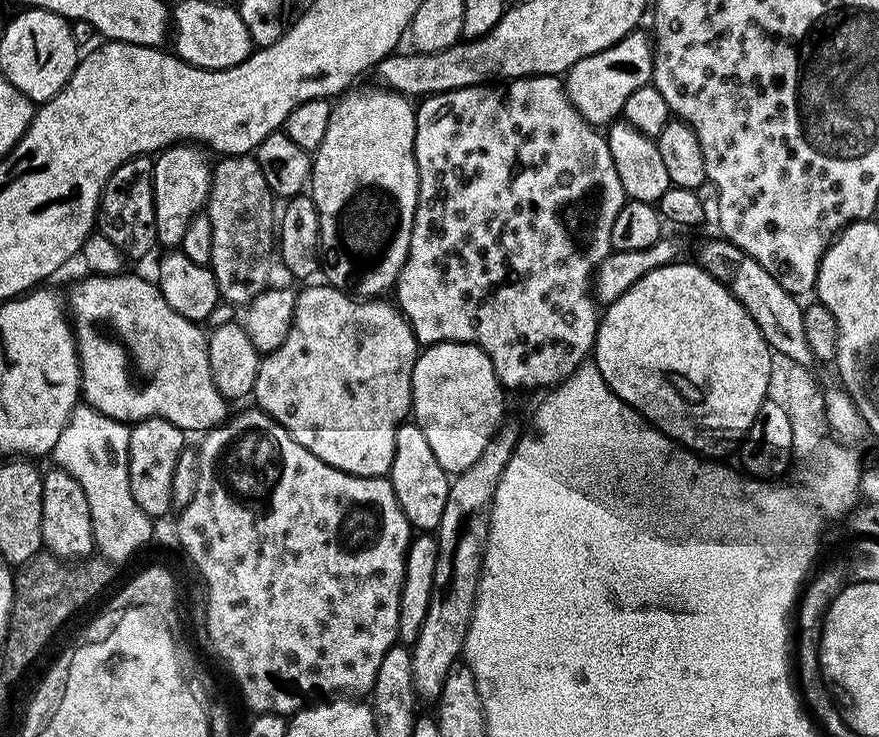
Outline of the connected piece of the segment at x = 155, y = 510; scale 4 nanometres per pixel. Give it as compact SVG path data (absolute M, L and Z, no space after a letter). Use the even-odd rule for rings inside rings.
M152 416L148 420L138 420L131 425L129 434L129 480L134 502L142 506L145 514L153 518L164 516L174 508L171 487L174 468L186 447L185 433L178 426L162 418Z

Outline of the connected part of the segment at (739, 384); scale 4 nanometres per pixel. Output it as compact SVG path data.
M673 262L658 270L650 270L650 274L646 274L646 278L634 282L634 286L630 286L630 290L626 290L626 294L622 294L622 298L618 298L613 304L609 304L603 309L600 325L596 331L594 363L602 374L606 386L610 386L610 390L614 390L614 394L618 394L618 398L622 398L622 402L626 402L634 411L640 413L653 428L666 434L684 448L691 448L694 452L704 454L709 451L707 448L714 447L719 440L739 441L744 433L750 430L758 410L768 399L773 351L768 347L766 338L760 327L754 322L754 318L750 318L750 314L740 305L738 298L734 298L734 294L730 294L730 290L726 290L726 286L722 286L722 282L718 282L713 276L706 274L706 270L702 270L695 262L680 263Z

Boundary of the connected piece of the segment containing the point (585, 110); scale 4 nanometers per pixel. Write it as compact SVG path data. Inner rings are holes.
M640 30L632 32L614 46L598 54L590 54L590 58L582 58L569 68L563 77L564 91L568 94L568 100L588 124L593 126L612 124L623 113L626 98L630 98L634 90L645 87L651 81L654 44L642 33Z

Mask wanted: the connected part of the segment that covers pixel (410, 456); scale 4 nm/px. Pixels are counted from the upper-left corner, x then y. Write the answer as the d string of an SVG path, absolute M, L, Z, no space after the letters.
M415 422L401 424L396 432L390 479L394 494L406 514L408 523L421 533L435 533L442 522L442 510L446 507L450 476L442 470L442 466L438 466L438 458L434 458L434 450L430 450L426 434L422 434L422 430Z

